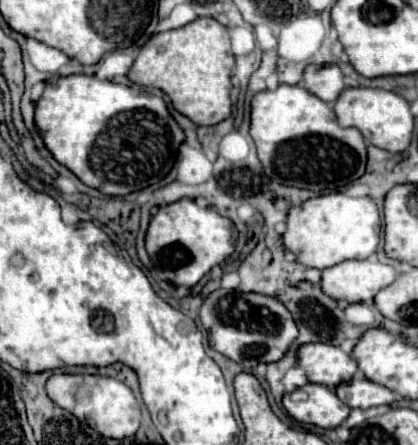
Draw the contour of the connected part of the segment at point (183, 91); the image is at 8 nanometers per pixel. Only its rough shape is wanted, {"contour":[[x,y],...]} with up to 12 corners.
{"contour":[[213,18],[153,34],[127,78],[197,126],[231,114],[235,56]]}

